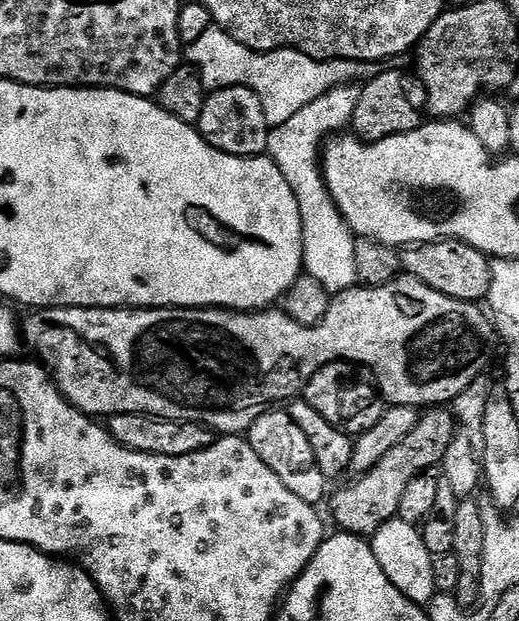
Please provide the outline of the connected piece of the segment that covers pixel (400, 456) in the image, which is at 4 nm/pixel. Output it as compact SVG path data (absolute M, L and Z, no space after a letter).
M432 406L422 413L413 430L373 470L361 477L352 479L348 488L332 495L331 516L339 523L342 531L350 532L352 536L370 538L385 522L396 519L401 506L403 491L417 478L417 474L428 472L430 468L439 468L445 458L445 450L449 450L449 442L457 435L457 419L455 413L447 406Z

